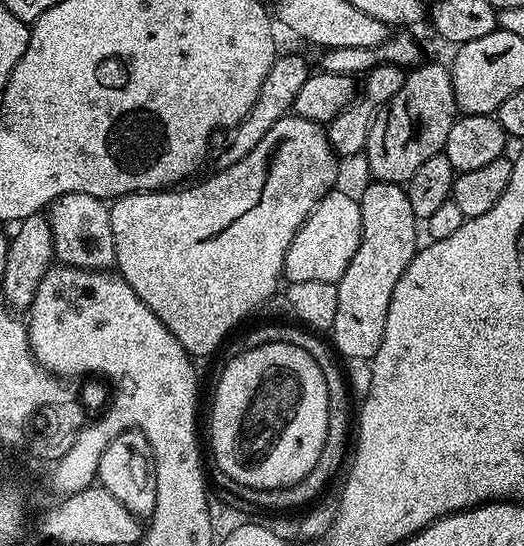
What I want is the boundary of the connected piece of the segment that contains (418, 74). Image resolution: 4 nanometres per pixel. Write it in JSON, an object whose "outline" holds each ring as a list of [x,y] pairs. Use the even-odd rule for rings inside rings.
{"outline":[[[427,63],[415,66],[400,85],[398,92],[373,116],[370,132],[366,134],[364,160],[370,170],[369,178],[380,183],[404,185],[428,161],[439,154],[448,141],[448,129],[452,129],[459,114],[452,89],[449,66],[443,63]]]}

